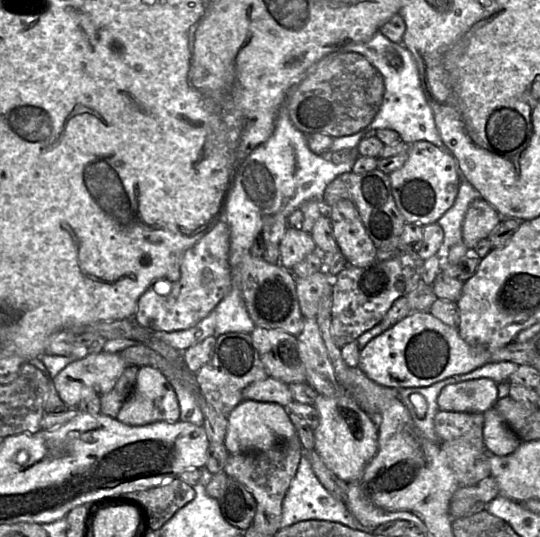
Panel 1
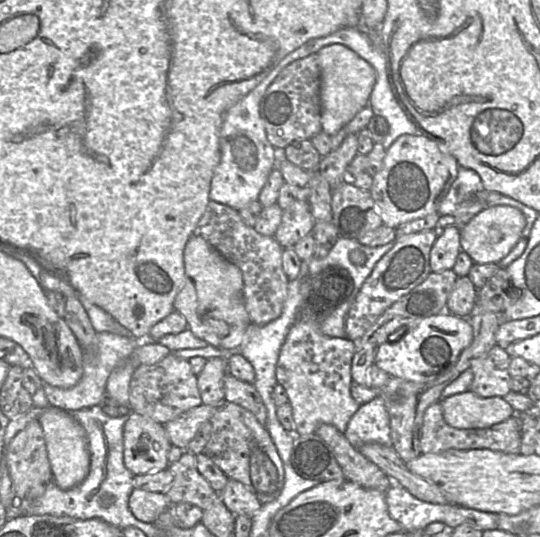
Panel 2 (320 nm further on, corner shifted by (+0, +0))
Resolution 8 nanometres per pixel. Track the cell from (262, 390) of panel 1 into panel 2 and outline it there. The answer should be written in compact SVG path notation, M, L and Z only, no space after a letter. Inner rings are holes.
M202 403L163 424L172 446L187 450L200 426L211 420L216 411L217 407Z

